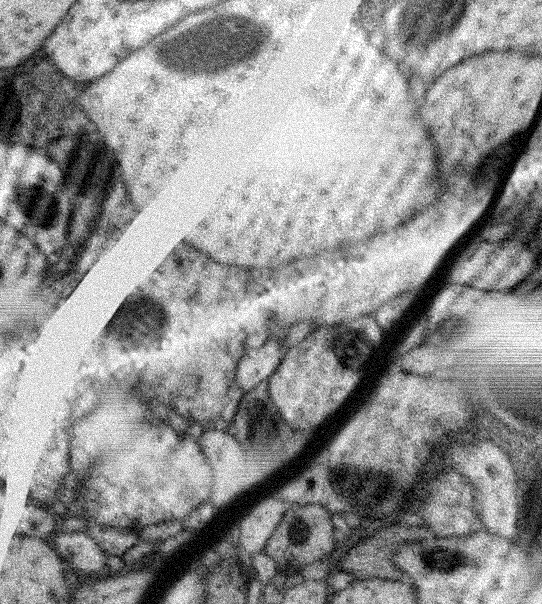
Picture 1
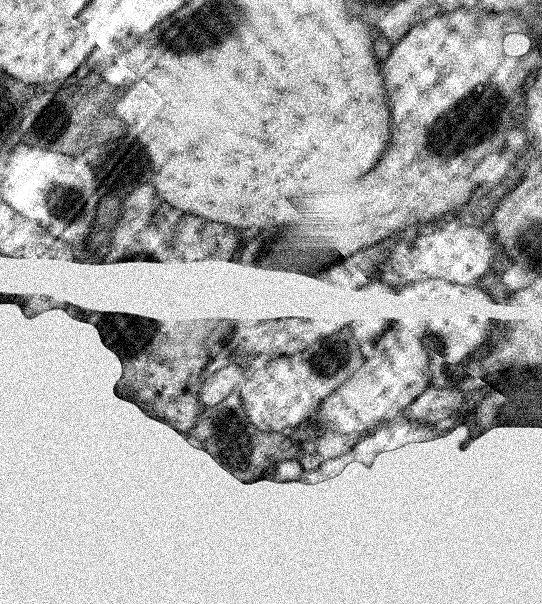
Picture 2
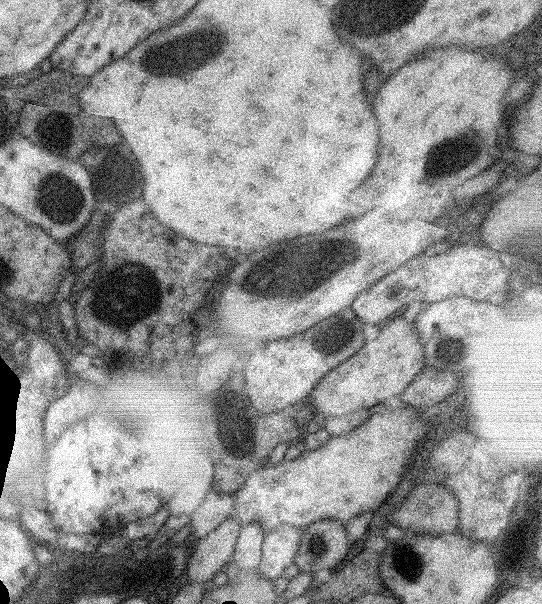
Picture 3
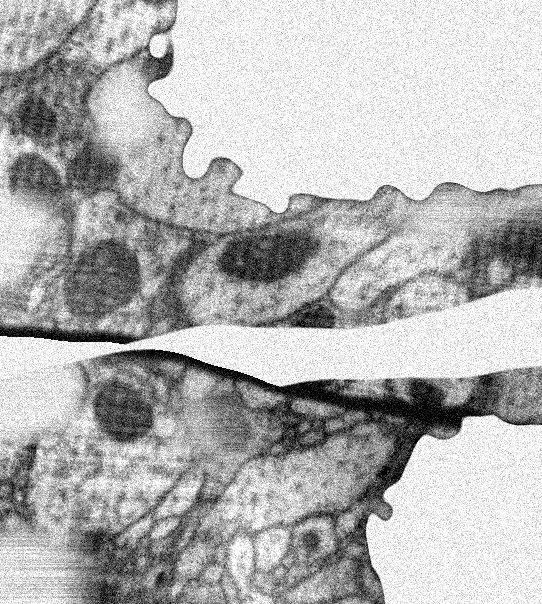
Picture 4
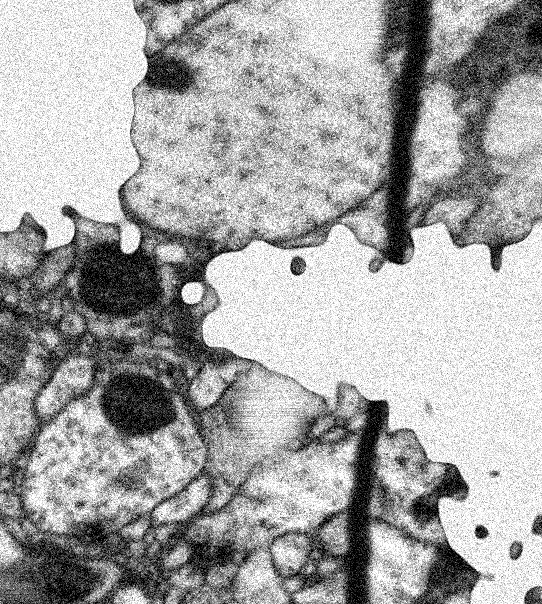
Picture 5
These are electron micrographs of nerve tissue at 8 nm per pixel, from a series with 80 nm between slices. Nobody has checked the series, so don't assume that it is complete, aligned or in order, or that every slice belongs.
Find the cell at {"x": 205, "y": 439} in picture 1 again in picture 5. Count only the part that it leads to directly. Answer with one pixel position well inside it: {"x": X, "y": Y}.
{"x": 181, "y": 508}

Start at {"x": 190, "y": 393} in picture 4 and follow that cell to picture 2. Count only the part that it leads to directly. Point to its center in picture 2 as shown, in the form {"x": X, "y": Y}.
{"x": 217, "y": 386}

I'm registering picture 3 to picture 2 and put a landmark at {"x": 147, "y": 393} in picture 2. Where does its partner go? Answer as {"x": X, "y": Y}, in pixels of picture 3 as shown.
{"x": 151, "y": 364}

